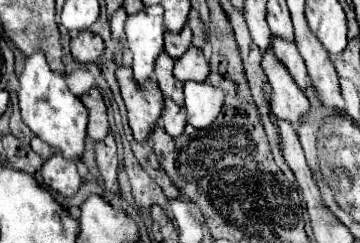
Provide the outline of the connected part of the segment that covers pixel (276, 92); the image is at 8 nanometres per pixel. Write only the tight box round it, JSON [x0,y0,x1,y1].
[262,48,308,124]

